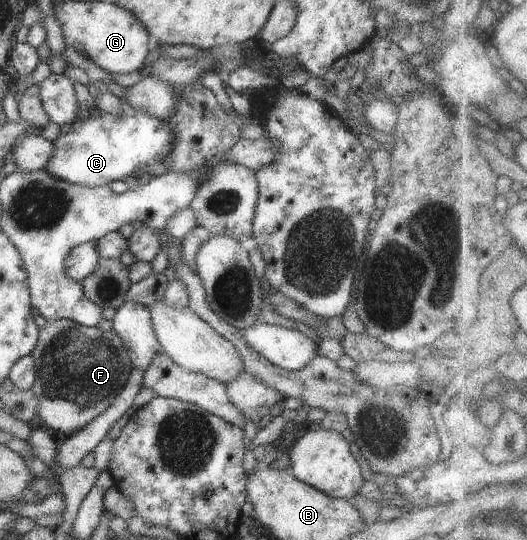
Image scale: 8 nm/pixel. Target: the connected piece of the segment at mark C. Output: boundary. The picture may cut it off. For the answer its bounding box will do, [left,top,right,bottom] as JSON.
[45,100,176,186]

